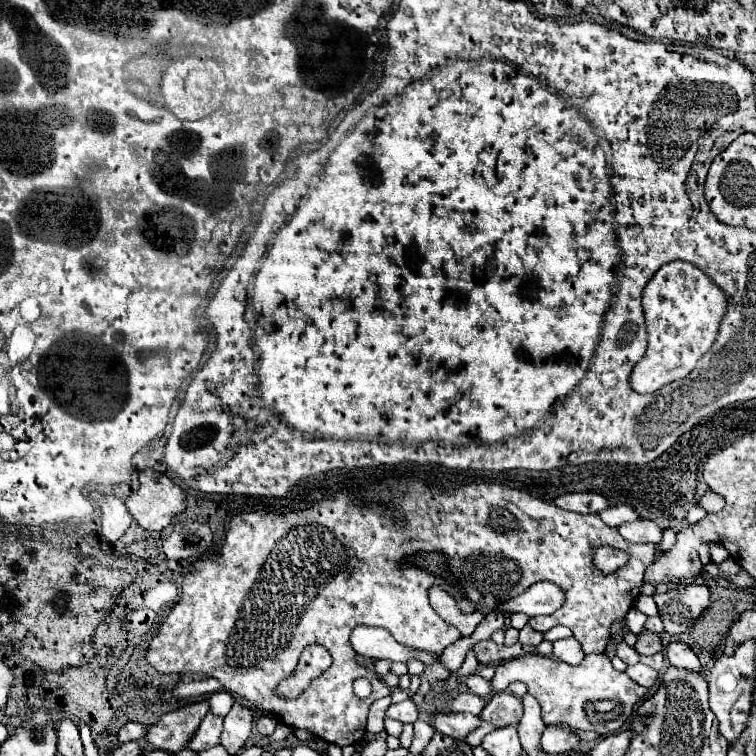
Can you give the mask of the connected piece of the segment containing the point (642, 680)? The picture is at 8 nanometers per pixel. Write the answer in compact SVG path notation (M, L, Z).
M636 663L636 665L628 667L626 673L628 673L628 677L630 677L632 681L636 681L638 685L644 685L644 687L648 687L648 689L654 687L654 685L658 683L658 679L660 679L660 673L654 671L652 667L644 665L644 663Z

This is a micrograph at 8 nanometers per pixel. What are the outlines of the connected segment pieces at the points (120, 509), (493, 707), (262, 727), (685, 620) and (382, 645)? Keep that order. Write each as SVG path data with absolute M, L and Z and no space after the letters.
M92 493L92 499L102 511L102 535L108 541L120 539L134 521L124 501L114 495L102 495L102 493Z
M508 691L494 693L492 699L486 703L486 709L480 713L480 717L496 727L516 725L522 717L522 701Z
M270 715L260 717L260 719L256 721L256 729L258 729L258 733L264 733L264 735L272 735L274 729L276 729L276 725L278 725L278 721L276 721L274 717L270 717Z
M684 585L662 595L654 595L654 601L664 621L664 631L684 633L700 613L710 605L710 589L706 585Z
M358 625L350 633L350 645L352 649L366 659L388 659L388 661L410 661L418 659L424 665L430 665L438 661L438 657L432 657L430 653L416 653L412 649L404 649L394 641L394 637L380 627L368 627L368 625Z

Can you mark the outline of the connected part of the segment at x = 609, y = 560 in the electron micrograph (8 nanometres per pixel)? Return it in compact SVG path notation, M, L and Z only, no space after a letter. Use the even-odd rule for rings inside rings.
M608 547L594 549L594 565L604 573L612 573L620 569L626 563L626 559L628 557L624 553L618 553L618 549L608 549Z

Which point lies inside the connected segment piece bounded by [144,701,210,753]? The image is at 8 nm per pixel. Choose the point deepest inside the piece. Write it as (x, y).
(173, 731)

